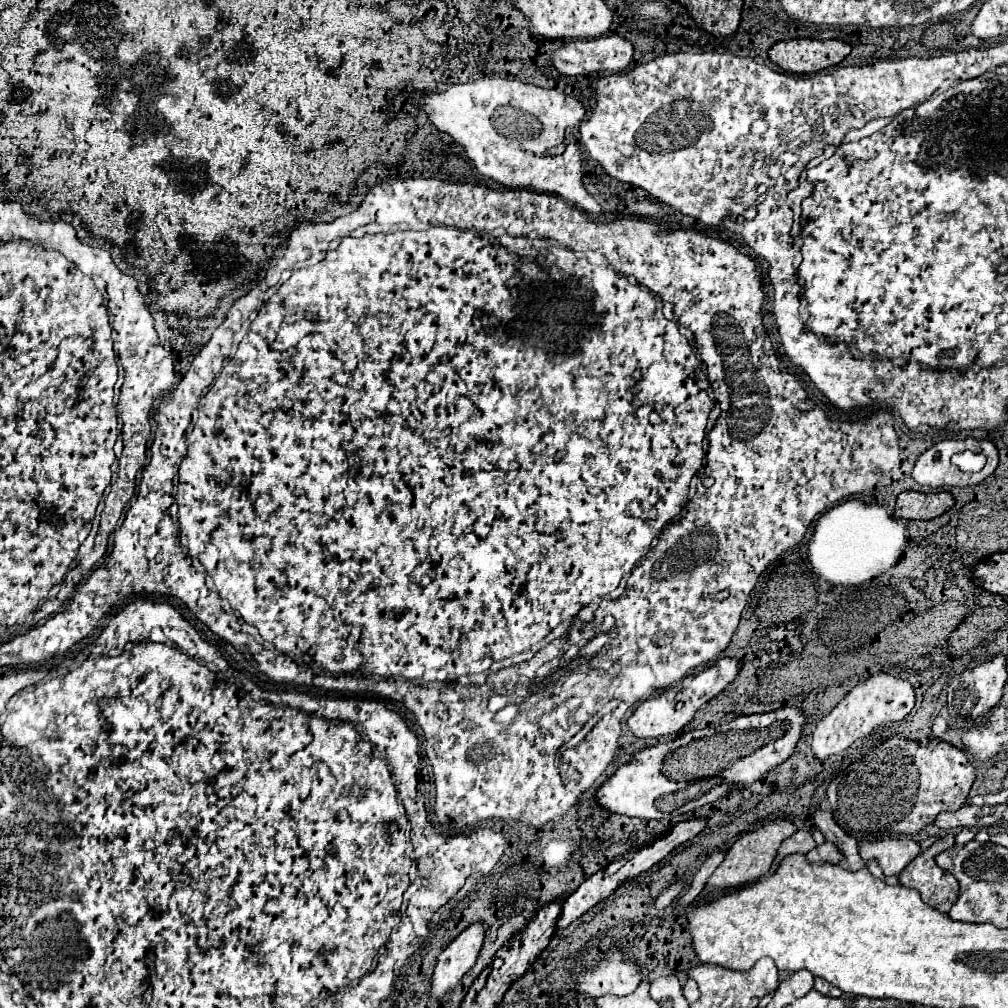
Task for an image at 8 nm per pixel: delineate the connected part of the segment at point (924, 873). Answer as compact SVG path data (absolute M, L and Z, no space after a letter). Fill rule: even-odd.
M945 834L943 838L935 840L929 850L921 852L911 864L907 864L897 876L901 886L915 888L921 894L923 902L939 912L949 912L959 896L959 882L935 864L935 854L953 844L955 836Z

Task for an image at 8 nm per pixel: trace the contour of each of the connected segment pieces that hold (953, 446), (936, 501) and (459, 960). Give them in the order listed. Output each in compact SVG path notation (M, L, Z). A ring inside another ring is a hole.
M967 438L967 440L943 440L943 442L937 442L933 444L927 452L923 452L915 462L913 468L913 480L923 484L923 486L931 486L931 488L943 488L943 486L959 486L959 488L965 488L965 486L975 486L979 482L983 482L987 476L993 474L993 470L997 468L999 464L999 456L997 456L997 448L993 442L989 440L977 440L977 438ZM963 450L973 450L973 452L981 452L987 456L987 464L981 472L973 474L973 472L961 472L957 466L953 466L949 460L953 454L959 454Z
M901 492L897 496L897 506L893 516L905 520L933 520L953 508L955 500L949 492Z
M473 922L453 942L447 944L447 948L437 958L433 972L433 996L441 998L449 994L459 984L463 974L471 970L481 950L483 934L483 922Z

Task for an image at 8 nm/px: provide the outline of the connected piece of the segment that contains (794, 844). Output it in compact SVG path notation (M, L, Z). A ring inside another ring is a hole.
M799 830L797 834L793 834L791 838L787 838L787 840L781 844L779 854L777 854L777 862L781 862L785 856L795 854L795 852L807 854L807 852L813 850L815 846L817 846L817 844L815 844L815 840L811 838L811 834L809 834L807 830Z

